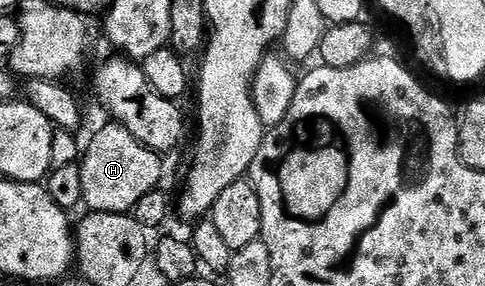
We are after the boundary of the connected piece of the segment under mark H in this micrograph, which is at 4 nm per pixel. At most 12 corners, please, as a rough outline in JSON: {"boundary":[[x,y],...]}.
{"boundary":[[107,124],[79,163],[89,211],[135,211],[164,178],[159,153]]}

